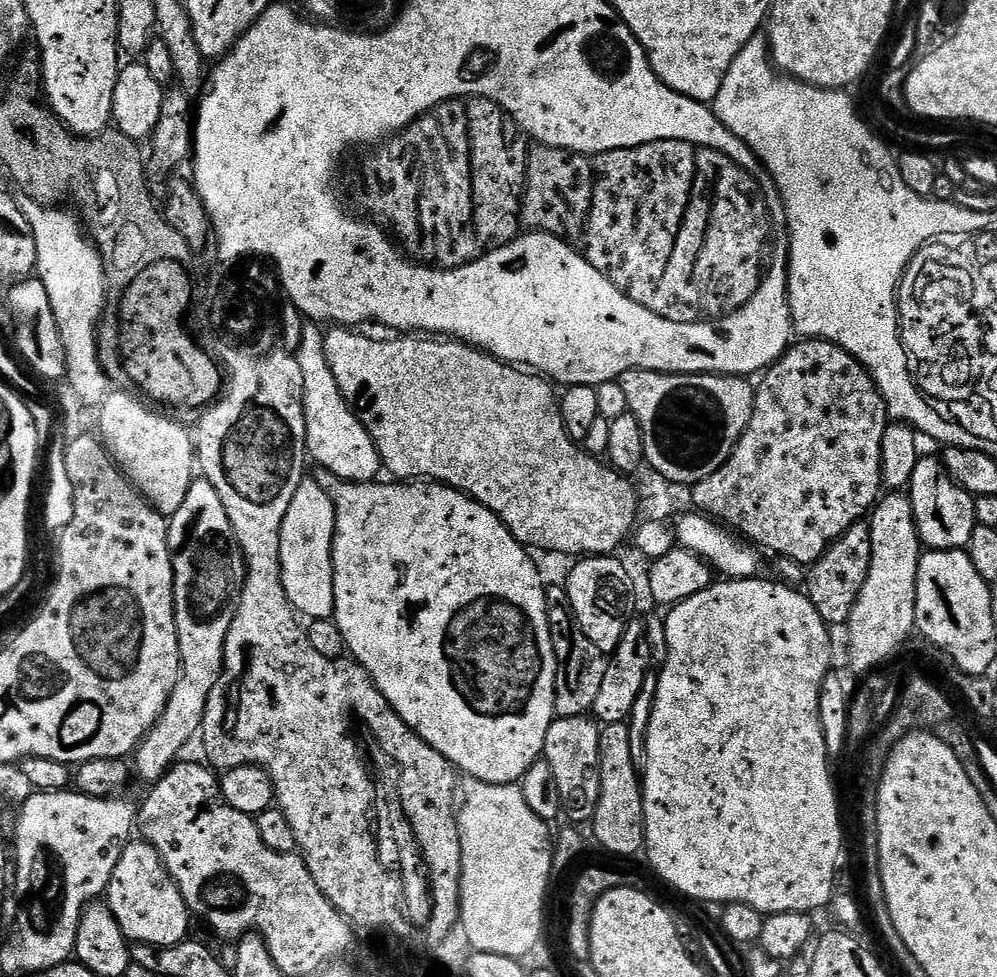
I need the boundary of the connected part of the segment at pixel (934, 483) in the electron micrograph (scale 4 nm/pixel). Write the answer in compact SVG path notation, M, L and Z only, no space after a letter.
M925 455L914 466L912 480L906 489L906 495L912 501L916 533L920 536L921 545L928 550L950 550L951 548L967 549L971 535L977 526L974 514L974 498L966 490L962 490L948 477L943 463L932 456Z

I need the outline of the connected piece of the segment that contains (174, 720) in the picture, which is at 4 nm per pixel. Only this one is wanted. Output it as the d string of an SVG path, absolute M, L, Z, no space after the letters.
M203 478L193 479L192 484L188 488L186 494L186 502L182 502L182 506L177 512L170 518L168 525L168 547L172 549L172 573L174 574L174 606L176 607L176 629L178 630L178 646L180 647L180 662L182 665L182 675L180 681L176 683L176 689L172 691L172 697L168 700L168 705L164 713L158 718L156 725L145 734L143 740L140 742L139 748L134 753L134 761L136 760L136 768L134 764L134 772L141 776L142 779L148 780L147 782L155 782L162 779L165 772L169 768L173 767L177 763L177 756L182 746L186 745L186 742L190 741L192 735L201 731L204 722L204 711L206 710L206 702L210 698L212 693L212 687L216 685L216 680L220 676L220 669L224 663L224 643L226 642L226 634L228 633L227 623L221 622L221 624L212 624L220 615L224 612L224 607L229 604L234 596L234 584L232 588L232 571L235 570L236 564L238 568L238 549L236 547L236 541L232 538L232 527L230 526L230 520L226 518L226 508L222 506L222 500L218 498L218 492L214 490L214 486L210 486L210 482Z

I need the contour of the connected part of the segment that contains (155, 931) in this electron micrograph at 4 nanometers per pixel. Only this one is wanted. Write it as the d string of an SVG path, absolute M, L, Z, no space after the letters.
M129 842L122 850L108 883L106 903L129 941L152 944L156 948L174 946L189 935L188 907L154 846L147 842L136 843Z

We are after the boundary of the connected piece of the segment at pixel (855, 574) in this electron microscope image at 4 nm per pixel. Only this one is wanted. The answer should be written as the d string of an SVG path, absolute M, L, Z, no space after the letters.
M861 522L850 526L846 534L828 545L828 551L807 569L808 588L806 595L809 602L818 610L818 614L829 626L847 625L850 614L858 602L858 594L862 594L862 586L866 582L866 574L870 574L872 561L872 543L868 524Z

